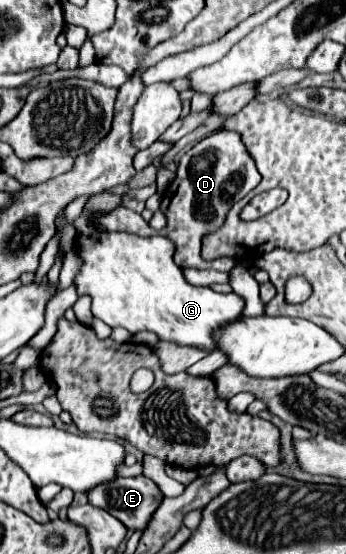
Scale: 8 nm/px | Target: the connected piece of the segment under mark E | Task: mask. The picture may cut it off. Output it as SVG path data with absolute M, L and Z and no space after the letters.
M137 476L137 478L115 478L109 484L101 484L89 492L89 502L97 508L107 510L111 516L119 518L129 530L145 530L147 522L151 522L155 510L159 508L159 502L163 500L163 492L159 486L147 478L147 476Z

